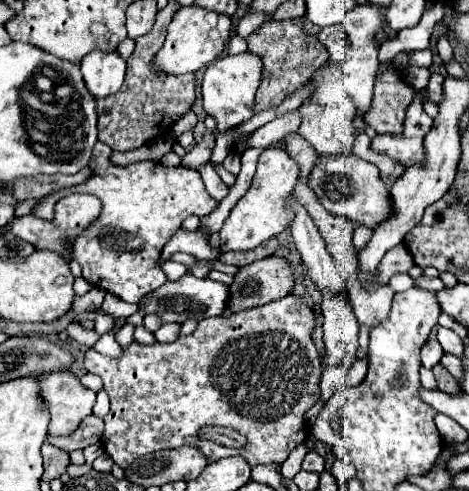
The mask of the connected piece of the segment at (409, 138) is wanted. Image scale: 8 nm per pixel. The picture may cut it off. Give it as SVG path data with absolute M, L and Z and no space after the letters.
M426 89L416 91L412 105L406 111L404 131L396 135L374 135L370 143L372 151L388 155L390 159L404 167L424 163L424 137L432 127L432 119L424 113L422 102L424 95Z

